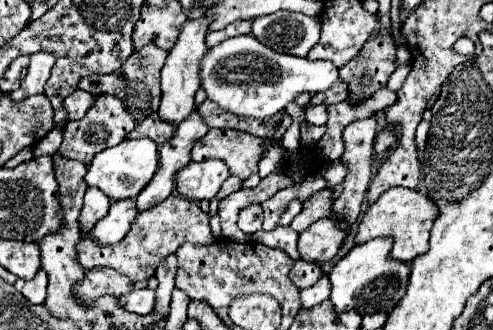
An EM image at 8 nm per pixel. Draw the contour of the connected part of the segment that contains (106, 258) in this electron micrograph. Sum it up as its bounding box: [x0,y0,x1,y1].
[78,196,216,282]

